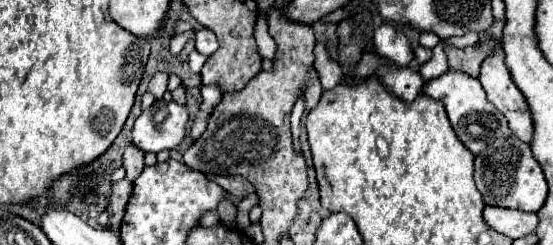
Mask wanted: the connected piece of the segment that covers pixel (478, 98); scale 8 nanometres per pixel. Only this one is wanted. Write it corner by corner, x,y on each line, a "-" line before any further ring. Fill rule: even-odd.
447,71
443,73
441,77
429,81
423,89
423,93
431,99
437,99
437,101
443,101
445,105
445,111
449,115
449,121
457,133
457,137
461,139
461,143
473,153
473,155
479,155
485,145
495,139
495,137
507,137
511,135
509,127
507,127
507,119
505,115
493,105
487,101
485,97
485,91
479,83
479,79
475,77
469,77
469,75
463,75
461,71

